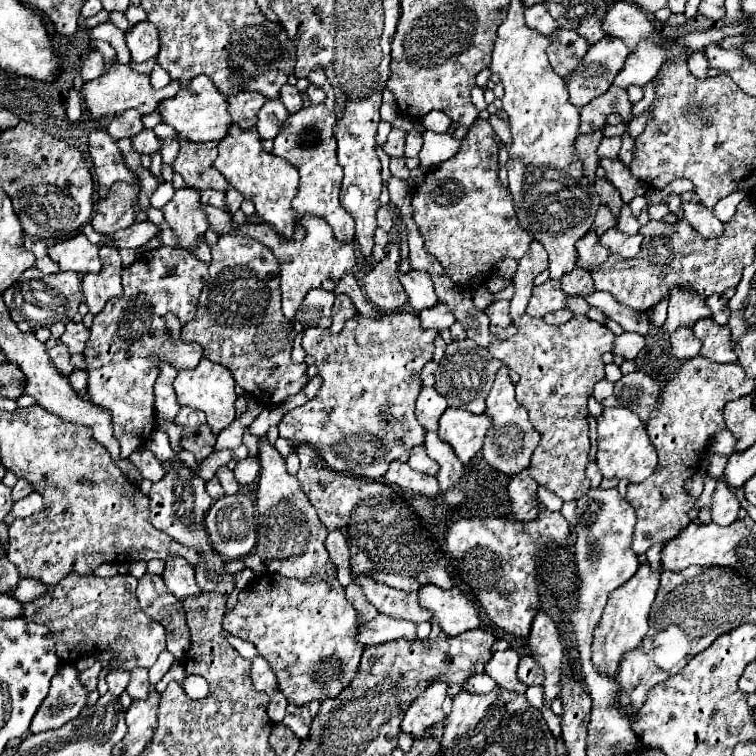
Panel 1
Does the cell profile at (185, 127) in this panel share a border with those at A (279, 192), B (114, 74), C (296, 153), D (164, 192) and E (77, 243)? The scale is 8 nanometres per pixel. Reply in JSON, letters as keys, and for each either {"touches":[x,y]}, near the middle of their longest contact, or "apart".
{"A":{"touches":[226,133]},"B":{"touches":[168,97]},"C":"apart","D":"apart","E":"apart"}

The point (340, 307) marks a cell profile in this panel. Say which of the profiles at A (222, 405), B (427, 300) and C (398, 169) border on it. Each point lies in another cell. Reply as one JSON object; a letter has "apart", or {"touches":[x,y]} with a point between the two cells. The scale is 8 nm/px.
{"A":"apart","B":"apart","C":"apart"}

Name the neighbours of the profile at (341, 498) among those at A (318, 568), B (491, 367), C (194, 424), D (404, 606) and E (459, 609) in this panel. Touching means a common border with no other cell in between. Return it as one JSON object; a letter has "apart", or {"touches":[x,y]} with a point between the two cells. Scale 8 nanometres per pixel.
{"A":{"touches":[312,504]},"B":"apart","C":"apart","D":{"touches":[385,584]},"E":{"touches":[436,586]}}

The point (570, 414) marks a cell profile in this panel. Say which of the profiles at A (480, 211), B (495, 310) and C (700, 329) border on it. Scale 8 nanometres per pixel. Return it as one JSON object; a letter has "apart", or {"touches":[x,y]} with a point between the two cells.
{"A":{"touches":[428,252]},"B":{"touches":[487,316]},"C":"apart"}

